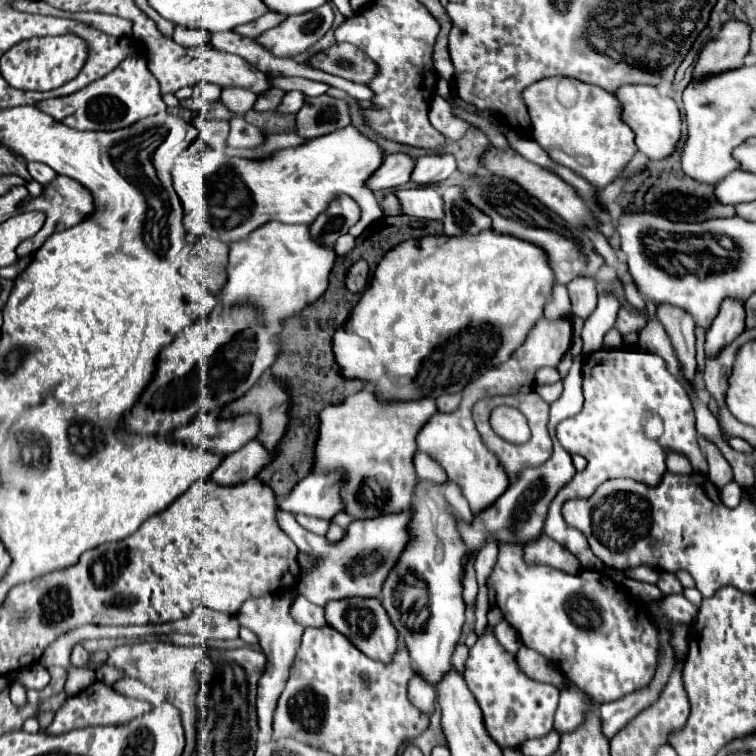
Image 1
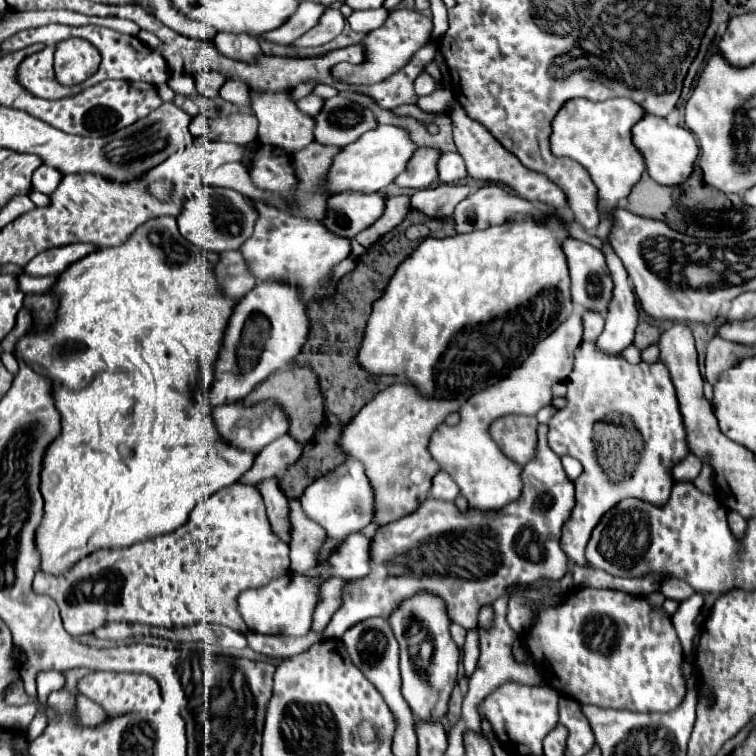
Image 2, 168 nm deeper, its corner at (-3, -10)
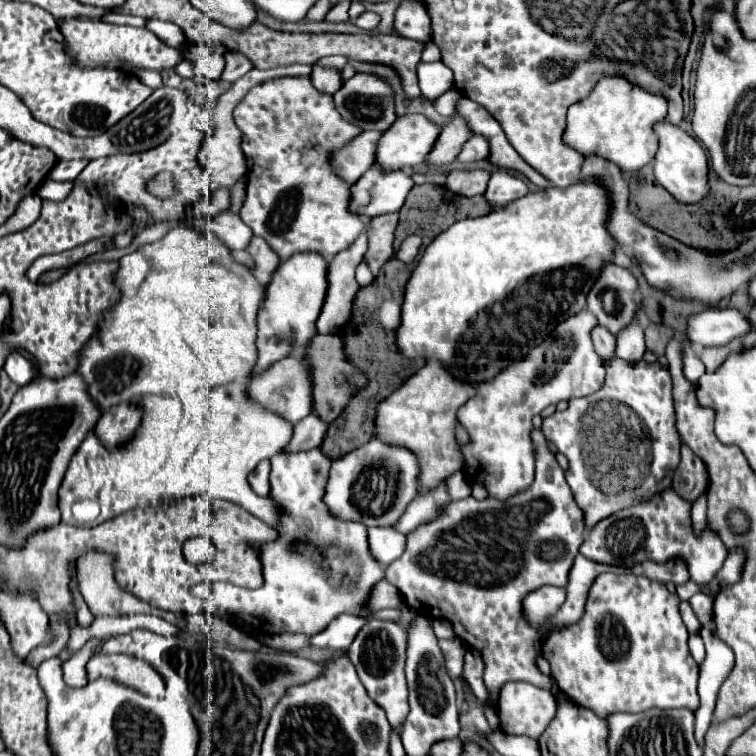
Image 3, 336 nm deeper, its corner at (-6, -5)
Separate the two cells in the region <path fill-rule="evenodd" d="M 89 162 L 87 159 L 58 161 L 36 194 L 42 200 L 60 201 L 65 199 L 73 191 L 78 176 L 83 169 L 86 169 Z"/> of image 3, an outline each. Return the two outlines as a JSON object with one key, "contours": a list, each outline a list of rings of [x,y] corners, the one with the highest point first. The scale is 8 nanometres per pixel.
{"contours":[[[[87,159],[58,161],[55,163],[55,167],[52,167],[50,174],[47,175],[47,179],[55,181],[77,180],[89,162]]],[[[45,179],[36,194],[39,195],[42,200],[60,201],[69,196],[76,183],[76,179],[70,181]]]]}

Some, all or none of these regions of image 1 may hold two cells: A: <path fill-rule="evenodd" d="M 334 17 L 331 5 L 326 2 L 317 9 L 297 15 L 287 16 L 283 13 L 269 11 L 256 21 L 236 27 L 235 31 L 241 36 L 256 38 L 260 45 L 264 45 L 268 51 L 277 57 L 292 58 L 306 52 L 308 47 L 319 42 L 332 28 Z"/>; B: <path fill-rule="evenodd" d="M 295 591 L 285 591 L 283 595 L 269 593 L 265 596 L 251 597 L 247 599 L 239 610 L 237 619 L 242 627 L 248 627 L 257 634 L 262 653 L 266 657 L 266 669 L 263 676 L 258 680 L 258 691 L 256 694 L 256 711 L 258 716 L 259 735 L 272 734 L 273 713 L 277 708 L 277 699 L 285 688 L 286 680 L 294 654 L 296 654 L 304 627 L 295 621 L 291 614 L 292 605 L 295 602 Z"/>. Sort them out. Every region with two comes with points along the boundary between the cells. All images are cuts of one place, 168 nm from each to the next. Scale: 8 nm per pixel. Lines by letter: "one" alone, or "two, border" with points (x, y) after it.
A: two, border (288, 16), (271, 28), (255, 37)
B: one

